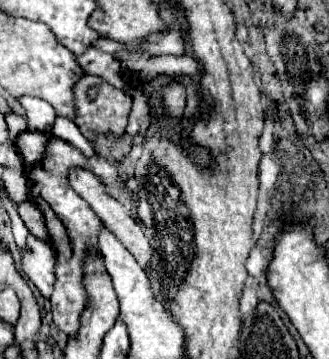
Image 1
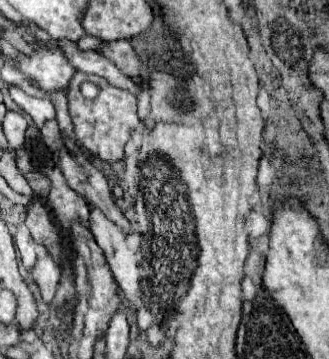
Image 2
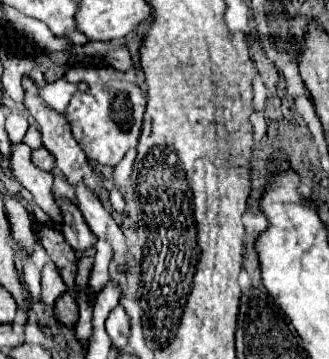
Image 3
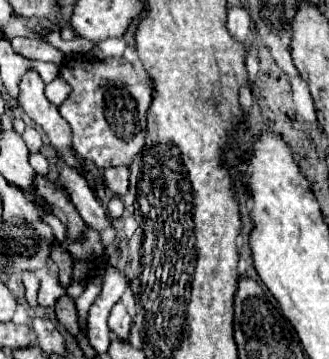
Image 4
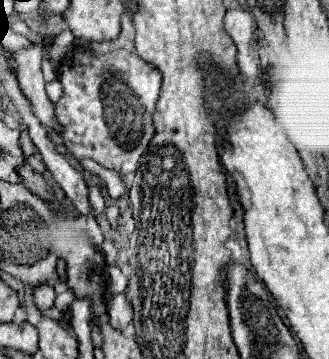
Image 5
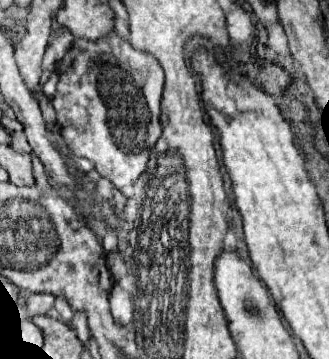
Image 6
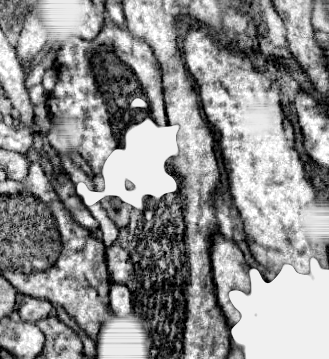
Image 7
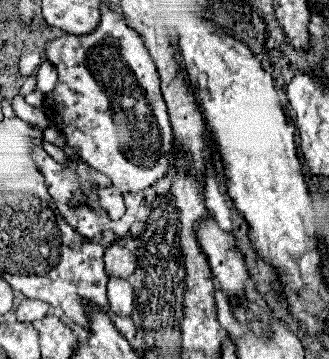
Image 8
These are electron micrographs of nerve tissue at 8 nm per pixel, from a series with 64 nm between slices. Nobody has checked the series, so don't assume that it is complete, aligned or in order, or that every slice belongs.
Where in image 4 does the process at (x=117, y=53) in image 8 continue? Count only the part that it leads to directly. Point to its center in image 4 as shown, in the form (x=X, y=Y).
(x=108, y=110)

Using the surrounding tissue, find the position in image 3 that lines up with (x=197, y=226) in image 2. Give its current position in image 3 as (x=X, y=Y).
(x=197, y=226)

